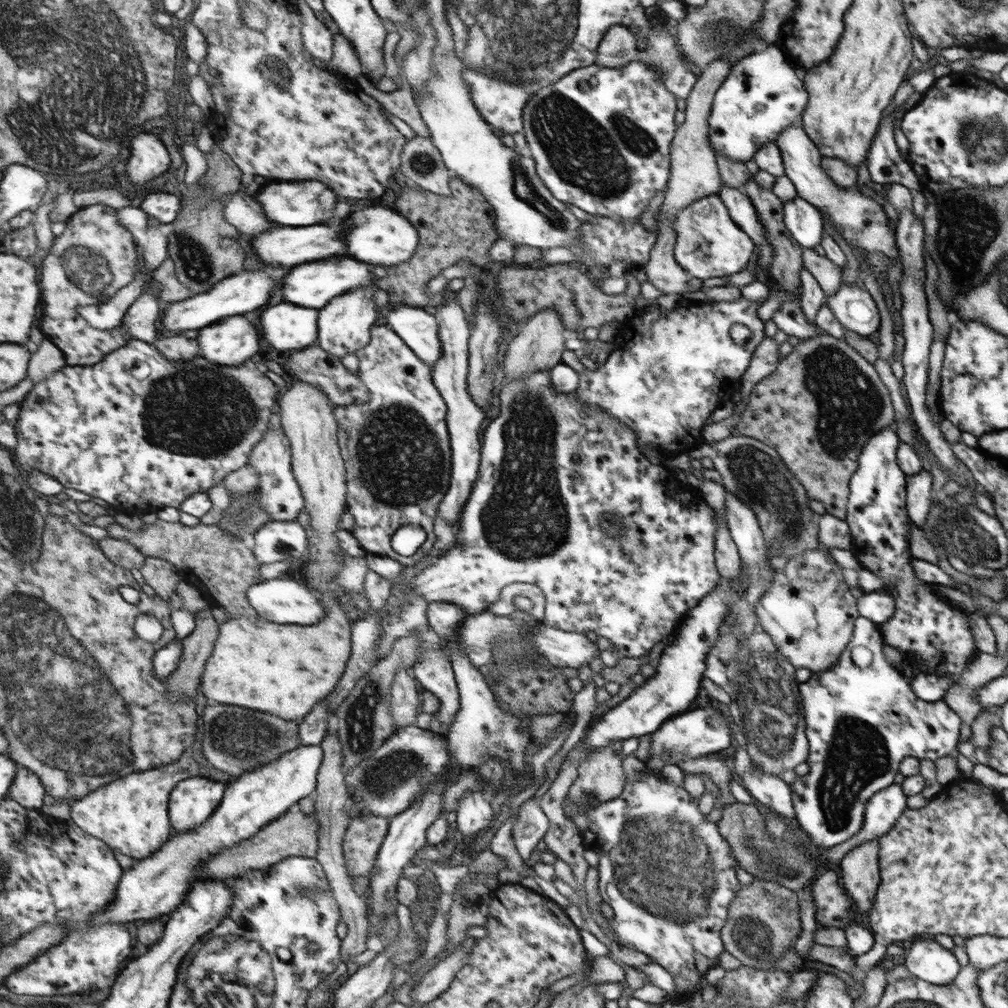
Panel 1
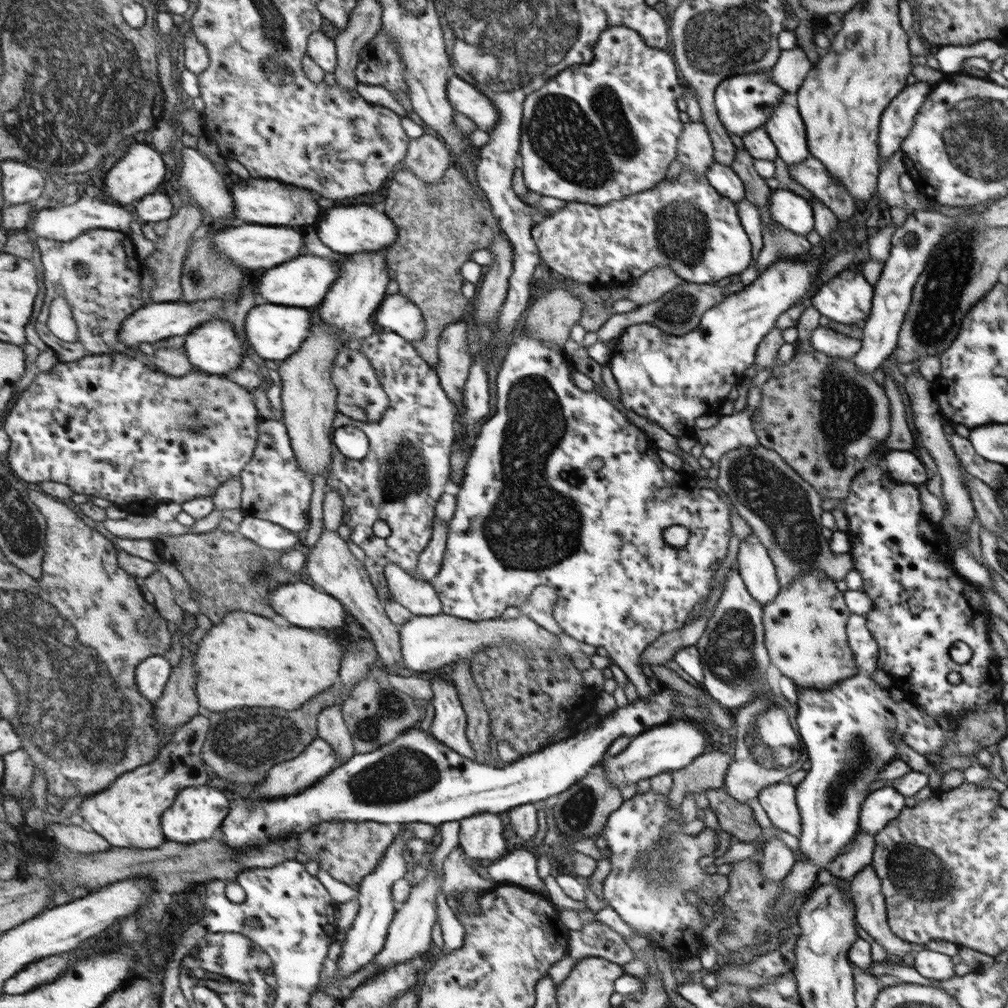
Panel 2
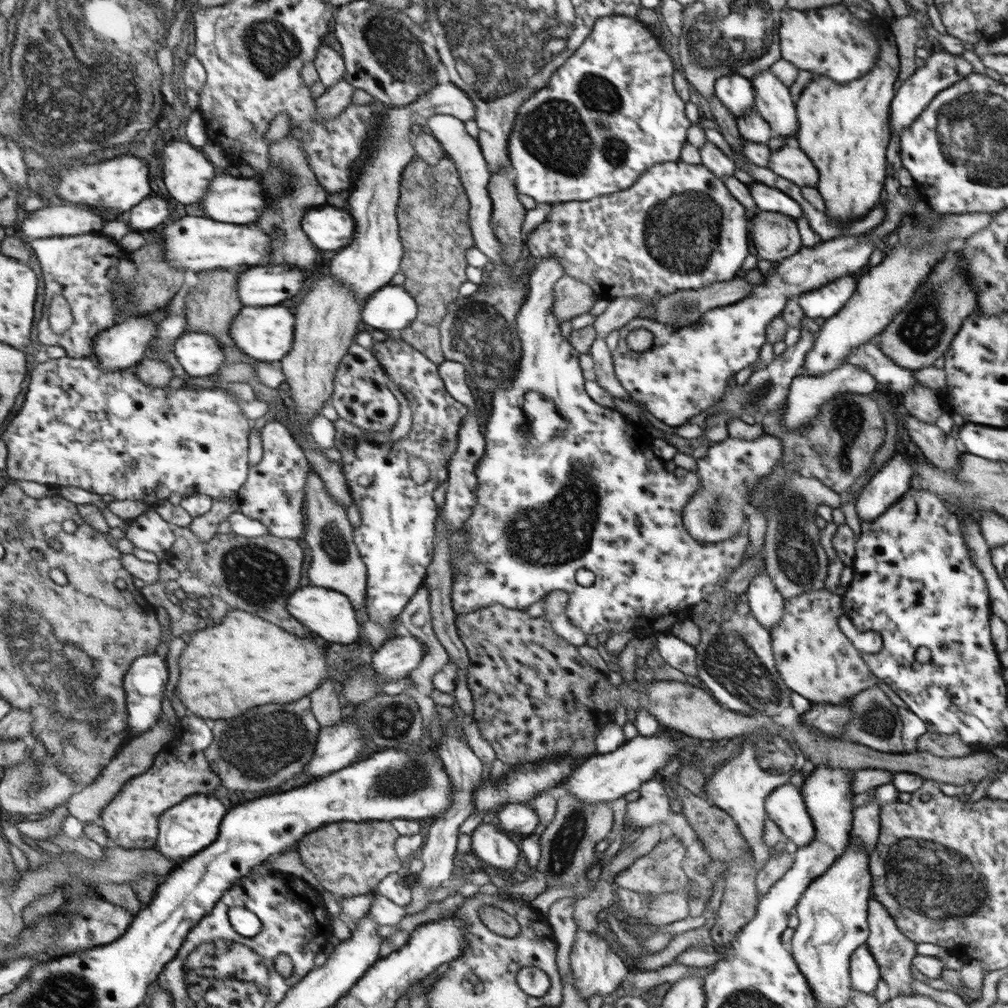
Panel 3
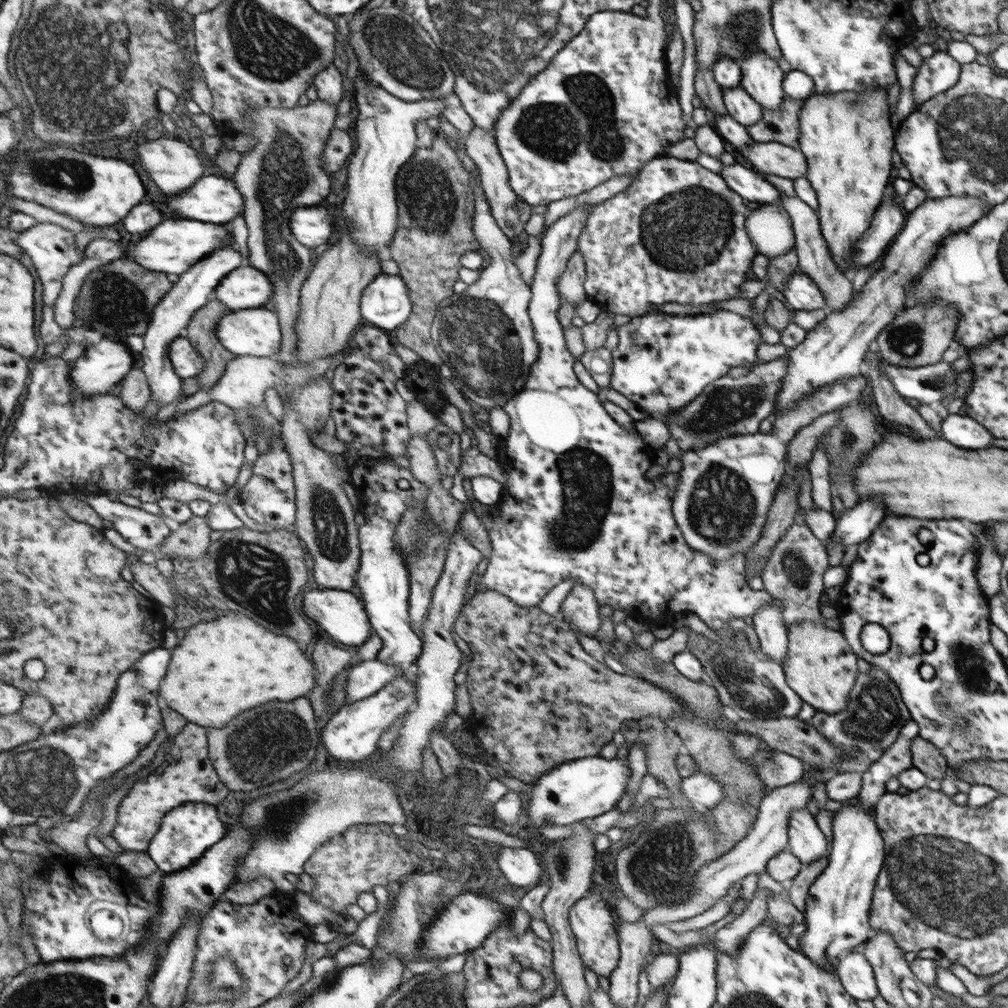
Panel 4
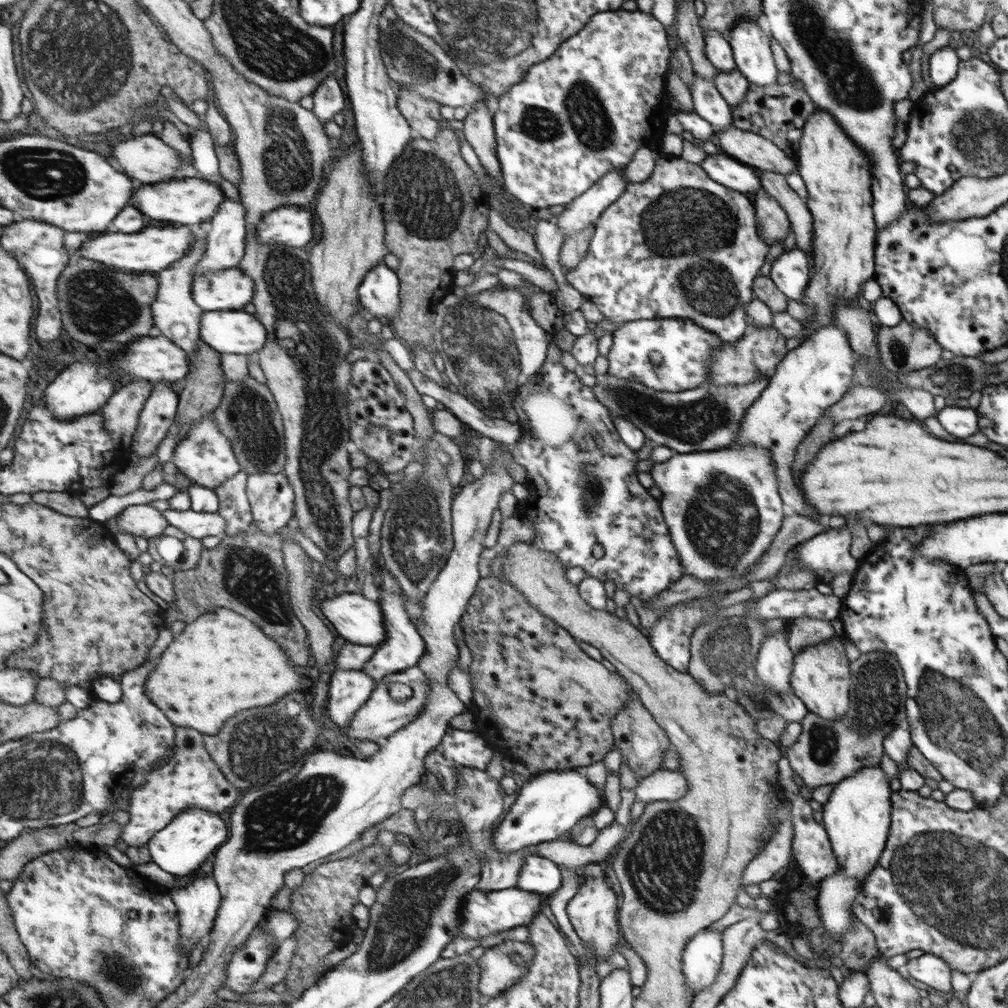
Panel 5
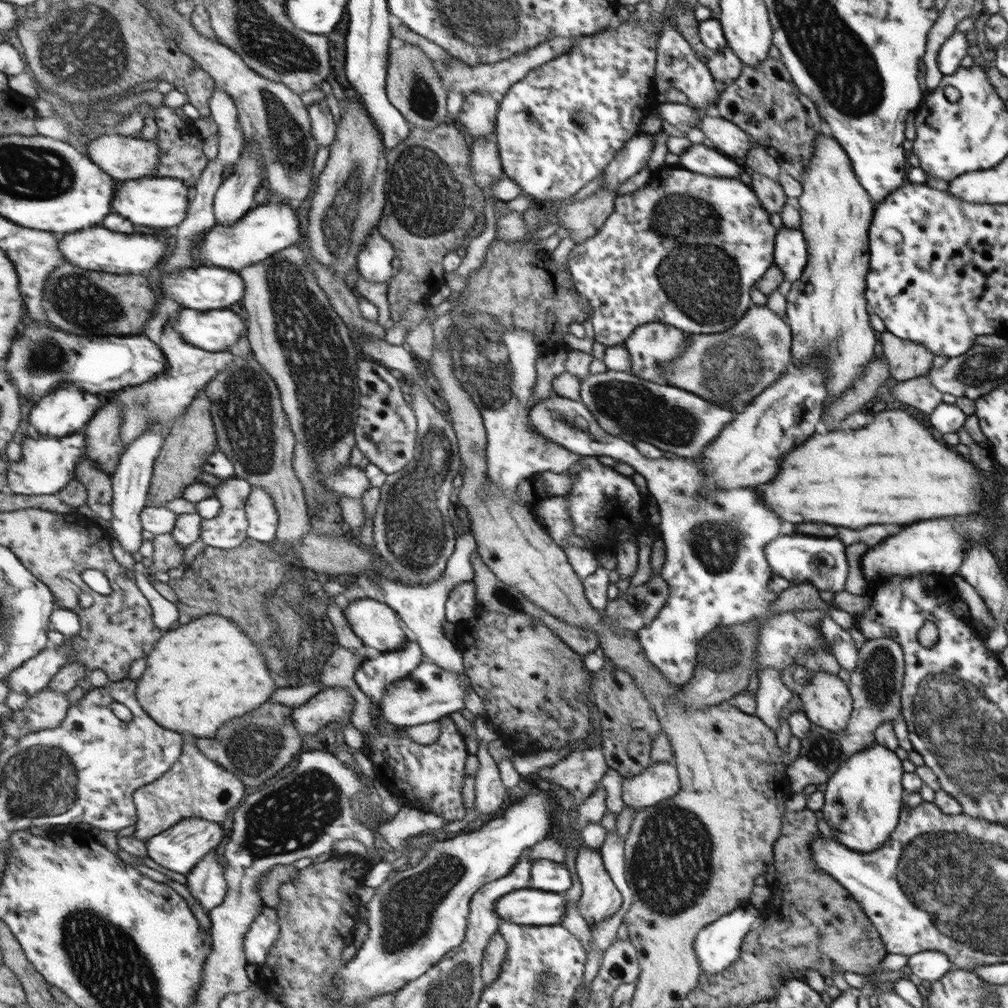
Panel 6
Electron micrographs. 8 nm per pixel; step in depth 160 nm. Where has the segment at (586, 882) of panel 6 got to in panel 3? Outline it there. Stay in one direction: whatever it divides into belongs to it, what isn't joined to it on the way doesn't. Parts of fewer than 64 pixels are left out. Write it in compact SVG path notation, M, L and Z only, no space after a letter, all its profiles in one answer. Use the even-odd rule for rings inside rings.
M578 928L569 956L575 986L579 990L579 995L586 1001L595 994L599 994L605 1000L606 996L612 994L618 988L618 984L628 976L628 966L624 964L624 960L613 951L607 940L598 936L595 931Z

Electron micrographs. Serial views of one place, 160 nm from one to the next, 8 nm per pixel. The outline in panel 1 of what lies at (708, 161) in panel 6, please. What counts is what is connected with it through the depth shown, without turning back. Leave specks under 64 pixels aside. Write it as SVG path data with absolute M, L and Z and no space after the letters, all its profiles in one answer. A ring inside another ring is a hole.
M797 196L785 201L784 212L787 228L803 247L814 249L821 244L823 218L813 204Z

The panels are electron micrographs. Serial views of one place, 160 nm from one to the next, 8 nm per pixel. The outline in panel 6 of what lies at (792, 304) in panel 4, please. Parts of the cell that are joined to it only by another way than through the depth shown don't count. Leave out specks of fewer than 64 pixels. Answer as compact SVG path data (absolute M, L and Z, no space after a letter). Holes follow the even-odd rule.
M783 226L778 231L776 261L783 270L785 280L794 283L801 278L808 260L808 242L804 233L798 228Z

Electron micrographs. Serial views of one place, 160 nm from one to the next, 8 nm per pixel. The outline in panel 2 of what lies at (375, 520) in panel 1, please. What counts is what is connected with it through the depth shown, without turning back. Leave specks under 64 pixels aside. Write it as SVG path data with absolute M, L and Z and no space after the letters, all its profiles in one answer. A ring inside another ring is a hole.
M384 330L371 337L364 338L362 353L374 363L378 378L382 381L386 392L390 395L391 405L382 422L363 422L355 420L351 416L339 413L334 422L334 428L340 429L346 426L356 426L368 434L371 440L372 450L364 460L354 460L346 457L335 443L335 456L338 463L333 465L332 474L329 474L328 486L337 488L343 495L346 503L345 522L352 529L351 540L360 546L367 554L367 568L377 586L381 597L393 598L393 592L388 584L386 568L389 564L398 564L408 574L416 574L420 566L421 556L432 542L435 527L437 526L437 506L442 498L444 486L450 480L450 455L457 441L456 422L458 418L457 408L448 393L442 388L442 379L438 369L429 364L416 344L406 340L396 332ZM378 520L386 522L392 533L381 538L376 536L374 526Z

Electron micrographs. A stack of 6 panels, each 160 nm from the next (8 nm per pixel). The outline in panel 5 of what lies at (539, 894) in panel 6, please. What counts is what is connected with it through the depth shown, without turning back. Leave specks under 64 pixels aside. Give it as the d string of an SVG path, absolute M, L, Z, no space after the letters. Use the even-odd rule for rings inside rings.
M516 887L497 891L474 889L465 899L465 908L461 912L462 921L465 923L460 927L459 936L470 940L480 940L483 936L503 932L516 926L529 926L540 913L539 906L541 906L538 893L526 892Z

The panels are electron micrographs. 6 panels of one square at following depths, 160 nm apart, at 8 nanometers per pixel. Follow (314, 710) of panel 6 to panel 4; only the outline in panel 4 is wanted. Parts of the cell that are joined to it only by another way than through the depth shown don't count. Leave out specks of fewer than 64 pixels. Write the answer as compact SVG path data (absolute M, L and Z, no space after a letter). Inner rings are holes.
M378 658L373 661L361 661L352 667L346 688L346 705L370 698L378 694L390 681L404 673L402 668L388 664Z

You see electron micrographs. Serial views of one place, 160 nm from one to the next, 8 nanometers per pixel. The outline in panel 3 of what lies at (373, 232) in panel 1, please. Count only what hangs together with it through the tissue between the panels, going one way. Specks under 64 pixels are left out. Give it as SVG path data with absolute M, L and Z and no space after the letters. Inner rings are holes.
M326 206L306 216L306 232L320 250L338 250L357 238L357 218L349 208Z

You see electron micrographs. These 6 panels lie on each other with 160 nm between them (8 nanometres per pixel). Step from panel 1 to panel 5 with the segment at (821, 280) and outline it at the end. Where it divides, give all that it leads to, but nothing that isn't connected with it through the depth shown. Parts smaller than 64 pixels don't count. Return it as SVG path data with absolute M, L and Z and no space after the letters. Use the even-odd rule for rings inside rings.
M765 190L755 193L754 206L757 208L757 228L768 244L785 240L791 231L791 222L781 204Z

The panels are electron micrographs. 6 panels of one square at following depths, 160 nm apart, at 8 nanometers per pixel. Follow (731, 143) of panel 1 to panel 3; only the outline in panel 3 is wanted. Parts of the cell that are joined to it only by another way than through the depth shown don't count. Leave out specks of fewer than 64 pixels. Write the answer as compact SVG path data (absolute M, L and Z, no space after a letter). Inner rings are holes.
M738 73L721 76L714 84L714 92L736 119L756 107L752 80Z

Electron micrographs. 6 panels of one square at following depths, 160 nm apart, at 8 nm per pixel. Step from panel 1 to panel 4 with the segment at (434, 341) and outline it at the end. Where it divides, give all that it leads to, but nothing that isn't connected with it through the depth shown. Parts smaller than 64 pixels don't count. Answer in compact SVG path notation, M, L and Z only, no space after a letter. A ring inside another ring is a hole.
M383 273L366 289L363 299L364 318L386 331L395 331L406 325L414 311L410 292L402 274Z

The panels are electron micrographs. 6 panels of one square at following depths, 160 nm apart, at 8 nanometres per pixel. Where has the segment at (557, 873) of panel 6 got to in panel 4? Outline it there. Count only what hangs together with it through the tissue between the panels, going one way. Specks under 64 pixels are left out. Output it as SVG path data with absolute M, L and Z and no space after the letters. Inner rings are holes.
M500 847L497 854L498 868L506 880L515 887L530 889L542 880L542 868L534 852L525 848Z

